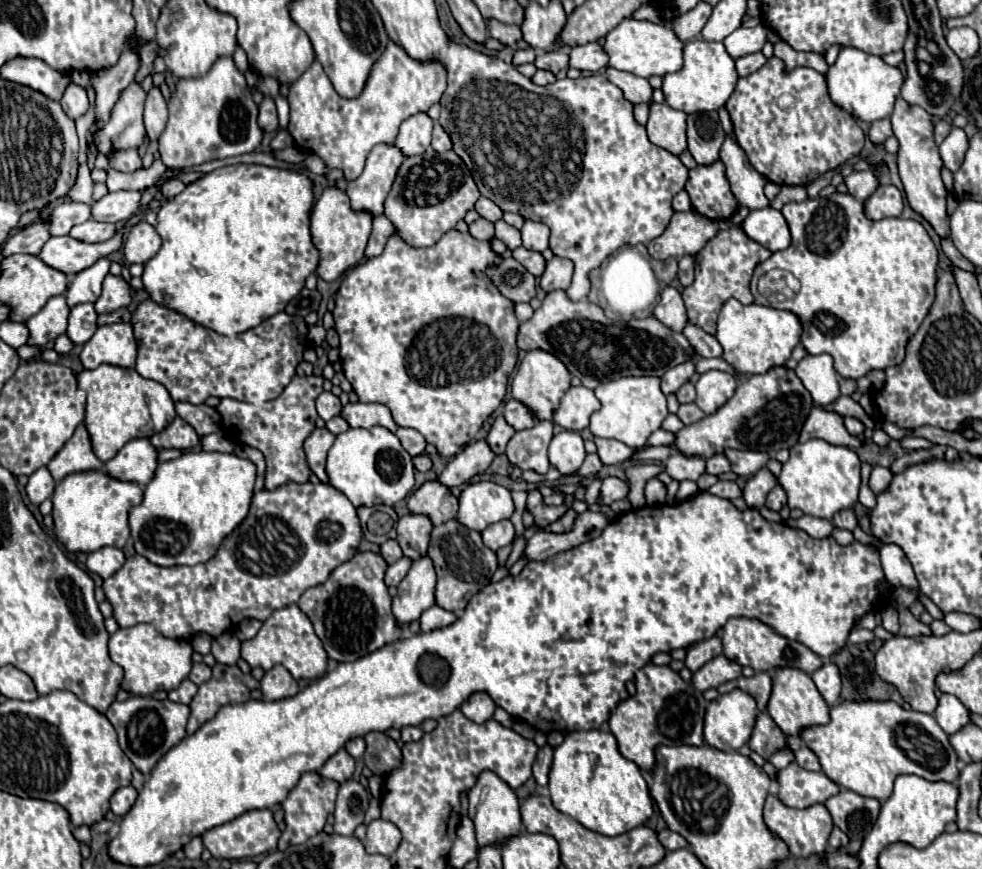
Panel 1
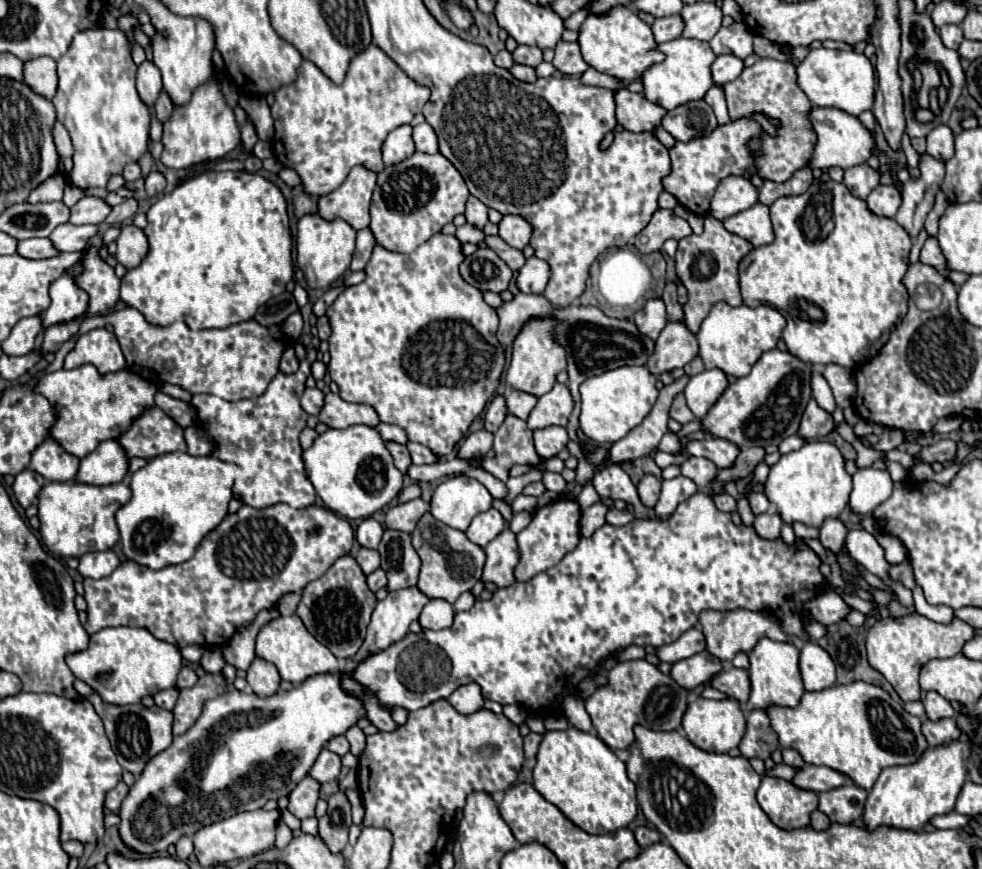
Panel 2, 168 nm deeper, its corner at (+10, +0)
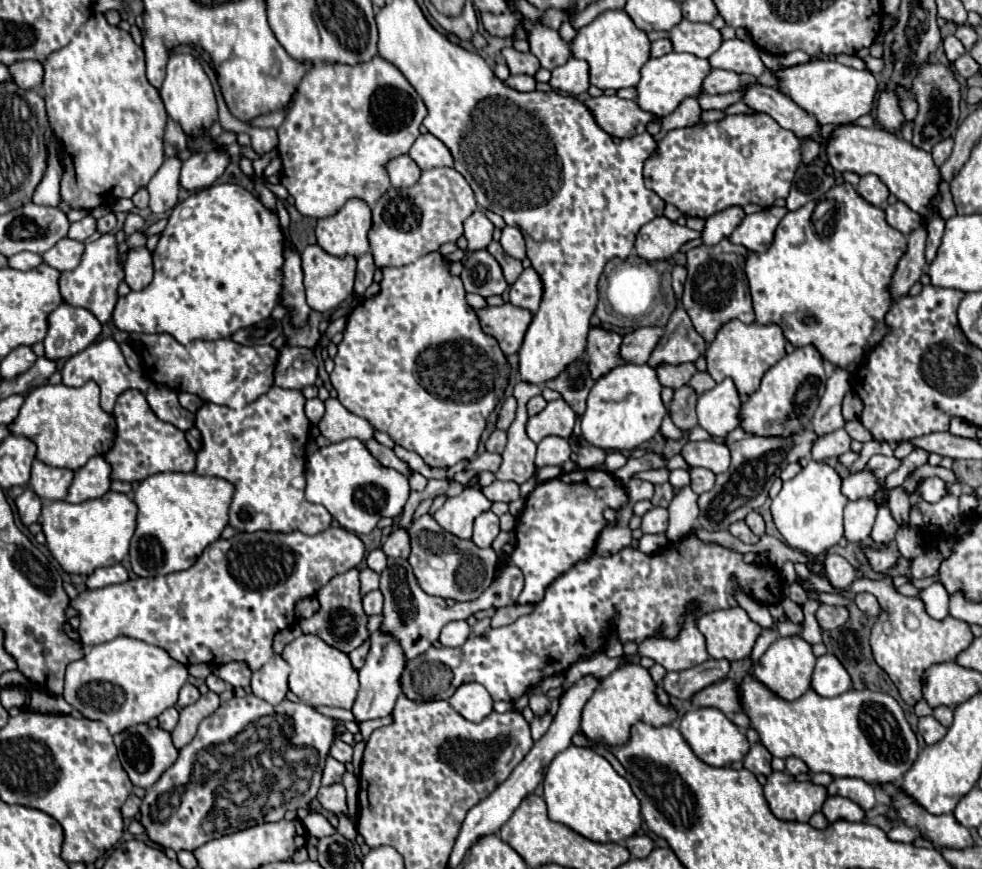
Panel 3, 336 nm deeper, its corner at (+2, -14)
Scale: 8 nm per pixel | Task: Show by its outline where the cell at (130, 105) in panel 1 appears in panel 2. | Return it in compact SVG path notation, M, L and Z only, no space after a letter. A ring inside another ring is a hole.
M92 27L86 31L78 31L70 43L70 49L56 61L58 73L58 87L52 103L56 107L56 119L66 127L74 147L74 167L70 173L72 185L80 189L90 187L106 187L112 175L124 171L124 165L138 161L150 143L150 109L140 99L136 91L136 65L132 61L132 43L128 41L126 33L120 29L106 29L106 27Z

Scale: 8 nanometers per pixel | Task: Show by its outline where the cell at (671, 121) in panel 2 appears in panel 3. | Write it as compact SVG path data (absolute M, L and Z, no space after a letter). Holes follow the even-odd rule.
M692 97L684 99L684 101L680 103L680 107L678 107L674 113L670 113L668 117L664 117L664 119L660 121L662 128L658 135L653 136L654 140L656 142L660 141L660 139L662 139L668 131L672 131L672 129L694 127L694 125L702 123L700 115L702 115L702 109L700 109L698 101L696 101L696 99L692 99Z

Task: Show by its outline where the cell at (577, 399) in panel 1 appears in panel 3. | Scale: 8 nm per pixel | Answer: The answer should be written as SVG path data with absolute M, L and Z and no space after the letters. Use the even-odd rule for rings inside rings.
M556 399L550 401L544 411L528 419L526 433L534 443L540 443L548 435L568 439L572 435L574 423L576 423L576 415L572 407L564 399Z

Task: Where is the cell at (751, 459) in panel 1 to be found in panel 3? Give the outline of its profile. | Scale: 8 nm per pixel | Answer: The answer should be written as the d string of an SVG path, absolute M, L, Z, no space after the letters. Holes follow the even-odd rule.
M688 441L682 447L682 457L690 467L704 467L718 473L724 473L730 467L730 451L724 443L712 441Z

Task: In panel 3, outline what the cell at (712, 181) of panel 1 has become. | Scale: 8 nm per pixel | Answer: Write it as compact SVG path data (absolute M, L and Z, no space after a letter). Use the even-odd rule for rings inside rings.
M726 115L718 123L700 123L696 127L684 127L668 131L660 141L656 155L646 161L644 167L644 181L646 187L660 195L666 203L676 205L686 217L702 217L708 219L710 215L732 207L732 205L746 205L756 203L760 207L772 205L776 199L784 199L790 191L790 183L798 169L800 159L800 139L792 133L782 129L770 115Z

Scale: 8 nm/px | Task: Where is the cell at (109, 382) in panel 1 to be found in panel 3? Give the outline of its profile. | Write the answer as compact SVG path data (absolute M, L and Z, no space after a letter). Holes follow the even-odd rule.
M88 381L82 387L68 385L42 385L28 393L20 415L10 425L10 431L24 435L38 445L36 457L52 467L66 467L76 471L84 467L90 457L104 455L114 445L116 423L114 415L100 407L100 387Z

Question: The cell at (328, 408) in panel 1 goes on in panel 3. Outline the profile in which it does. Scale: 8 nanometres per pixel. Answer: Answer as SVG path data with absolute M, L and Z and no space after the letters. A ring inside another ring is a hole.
M308 399L306 401L306 417L312 425L318 425L324 415L324 403L320 399Z

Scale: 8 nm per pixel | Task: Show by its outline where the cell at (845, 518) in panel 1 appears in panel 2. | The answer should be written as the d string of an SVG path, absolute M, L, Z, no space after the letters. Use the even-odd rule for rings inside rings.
M830 519L820 527L820 543L824 549L838 553L846 539L846 527L838 519Z

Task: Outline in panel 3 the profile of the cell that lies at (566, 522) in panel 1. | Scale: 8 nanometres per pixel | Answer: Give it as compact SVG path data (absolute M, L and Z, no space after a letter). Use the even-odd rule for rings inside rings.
M586 469L570 471L560 477L546 481L534 489L526 499L522 519L516 527L516 547L508 563L518 565L524 573L524 589L518 603L538 603L544 597L546 587L562 573L566 573L574 563L586 559L594 553L594 545L606 519L602 511L606 507L618 509L626 503L626 493L620 483L604 471Z

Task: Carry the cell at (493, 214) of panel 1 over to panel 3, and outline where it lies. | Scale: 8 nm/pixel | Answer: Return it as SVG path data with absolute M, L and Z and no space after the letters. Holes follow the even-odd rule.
M476 209L464 223L464 237L468 239L468 251L472 253L486 249L492 243L492 233L494 233L492 221L484 215L484 211Z

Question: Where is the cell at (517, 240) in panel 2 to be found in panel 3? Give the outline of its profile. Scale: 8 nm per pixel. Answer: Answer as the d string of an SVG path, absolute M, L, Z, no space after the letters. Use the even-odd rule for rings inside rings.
M506 227L502 231L502 239L500 239L500 245L504 247L504 251L508 255L512 255L514 259L524 259L526 257L526 243L524 243L524 237L520 233L518 227Z

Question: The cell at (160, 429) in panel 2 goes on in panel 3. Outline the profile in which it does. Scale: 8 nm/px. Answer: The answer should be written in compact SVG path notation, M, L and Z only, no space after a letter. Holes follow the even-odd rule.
M124 391L114 407L114 417L118 423L116 431L116 443L106 453L106 461L112 465L112 479L128 481L128 483L140 483L146 477L154 473L164 471L194 471L196 467L196 453L188 445L182 431L178 431L174 425L160 421L154 411L150 411L150 405L146 403L146 397L140 391Z

